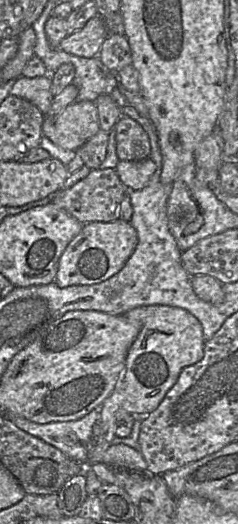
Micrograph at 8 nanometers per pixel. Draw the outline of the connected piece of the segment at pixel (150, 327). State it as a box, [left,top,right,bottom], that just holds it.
[87,305,205,465]

